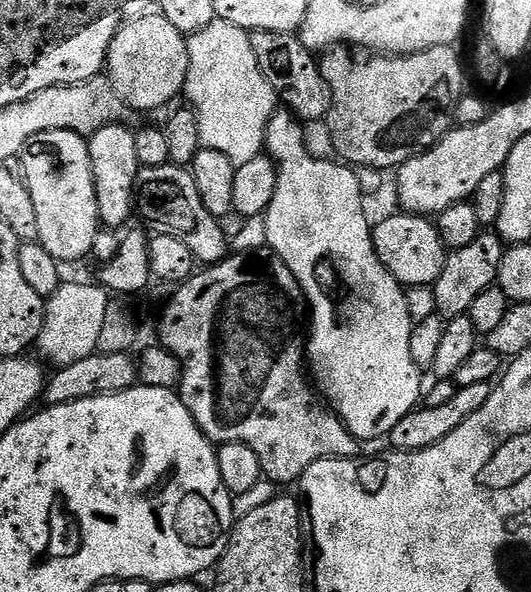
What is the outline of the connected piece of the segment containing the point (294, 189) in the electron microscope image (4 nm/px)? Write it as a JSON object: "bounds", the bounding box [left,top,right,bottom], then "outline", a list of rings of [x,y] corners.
{"bounds":[265,109,425,441],"outline":[[[287,109],[276,110],[274,117],[271,118],[267,126],[265,151],[266,154],[275,160],[275,166],[278,167],[279,172],[277,173],[277,193],[273,193],[273,201],[265,213],[267,222],[266,246],[274,251],[275,254],[279,255],[281,261],[285,261],[285,265],[289,265],[293,277],[301,285],[303,296],[305,296],[308,301],[309,334],[307,337],[305,359],[306,362],[310,364],[309,375],[313,380],[314,386],[317,388],[318,394],[326,400],[331,410],[334,411],[340,421],[347,426],[349,433],[353,433],[353,437],[357,437],[361,441],[379,439],[382,435],[384,438],[390,436],[393,425],[397,425],[397,421],[401,421],[401,417],[405,417],[409,412],[416,410],[416,408],[420,406],[421,392],[425,387],[425,383],[419,380],[421,369],[409,357],[409,337],[411,336],[413,322],[409,315],[409,307],[406,305],[407,292],[405,288],[391,276],[389,269],[385,269],[385,265],[381,265],[381,261],[377,257],[375,246],[373,245],[373,237],[371,236],[373,229],[368,221],[365,221],[364,210],[362,209],[364,193],[361,185],[357,181],[354,170],[339,161],[330,163],[327,159],[314,159],[314,157],[311,156],[310,149],[307,148],[306,141],[303,140],[302,126],[304,127],[304,124]]]}

